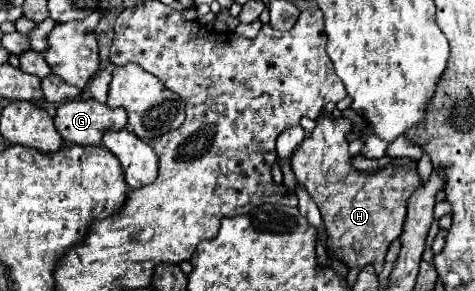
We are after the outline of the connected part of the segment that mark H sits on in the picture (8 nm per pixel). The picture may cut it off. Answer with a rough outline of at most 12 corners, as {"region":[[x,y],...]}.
{"region":[[318,116],[292,170],[328,250],[380,274],[422,180],[416,160],[356,172],[352,122]]}

